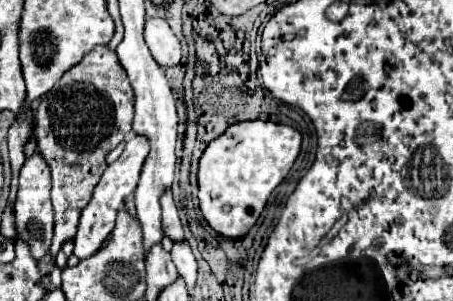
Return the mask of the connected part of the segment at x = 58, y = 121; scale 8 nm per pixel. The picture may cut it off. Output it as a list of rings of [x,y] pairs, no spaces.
[[[94,46],[74,68],[64,72],[64,76],[56,82],[56,88],[48,92],[38,110],[36,110],[36,138],[38,138],[38,150],[44,156],[46,164],[52,172],[52,206],[56,212],[56,226],[54,226],[54,240],[50,254],[56,256],[60,246],[76,236],[76,224],[80,218],[80,210],[84,204],[88,204],[94,186],[100,182],[100,176],[106,168],[106,154],[114,150],[132,130],[134,120],[134,92],[130,86],[130,80],[120,68],[120,60],[114,50],[108,46]]]

